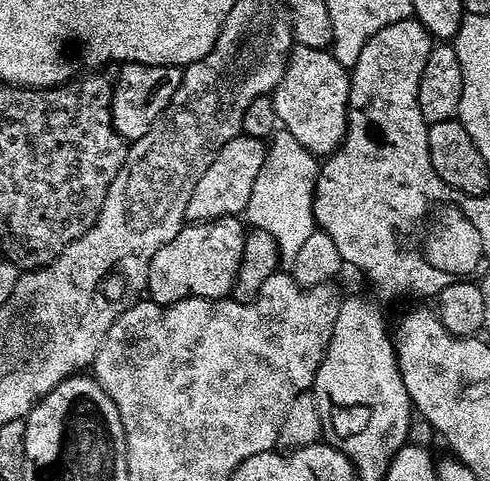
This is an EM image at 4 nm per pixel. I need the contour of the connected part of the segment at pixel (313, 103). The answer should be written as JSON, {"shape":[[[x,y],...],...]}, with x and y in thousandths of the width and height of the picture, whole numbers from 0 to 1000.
{"shape":[[[600,96],[569,177],[553,193],[565,254],[639,322],[669,326],[688,312],[708,268],[712,148],[671,102]]]}

